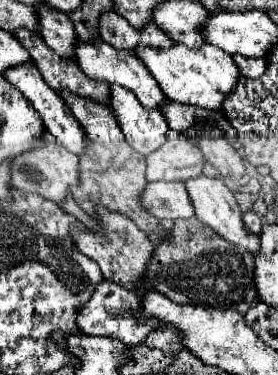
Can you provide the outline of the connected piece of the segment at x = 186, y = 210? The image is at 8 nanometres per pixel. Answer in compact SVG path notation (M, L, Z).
M150 182L140 192L140 204L158 220L194 216L194 206L182 182Z

